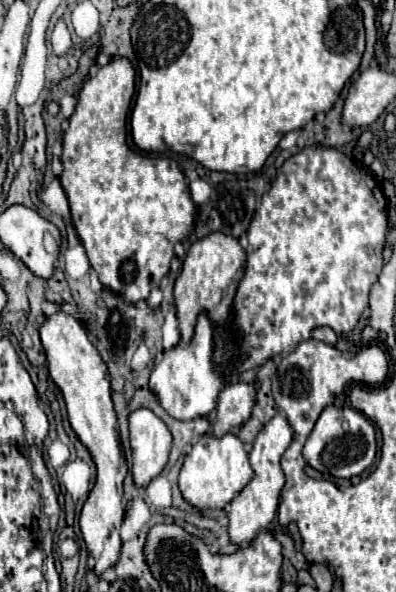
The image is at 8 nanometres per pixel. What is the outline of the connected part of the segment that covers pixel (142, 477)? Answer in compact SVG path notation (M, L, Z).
M148 408L134 410L128 416L128 424L134 484L146 486L164 470L172 448L172 434L166 424Z

